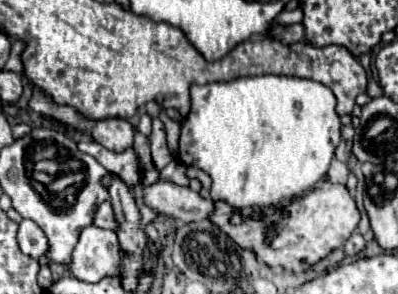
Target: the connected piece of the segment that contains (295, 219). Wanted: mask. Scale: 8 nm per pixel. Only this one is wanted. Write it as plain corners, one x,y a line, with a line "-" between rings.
323,181
321,187
309,191
301,199
275,207
265,219
247,217
241,225
231,225
229,217
235,209
223,201
215,203
215,211
209,217
219,229
223,229
239,247
251,249
259,261
269,267
283,267
287,271
309,271
315,263
325,259
333,249
341,249
359,223
359,211
355,199
345,185

